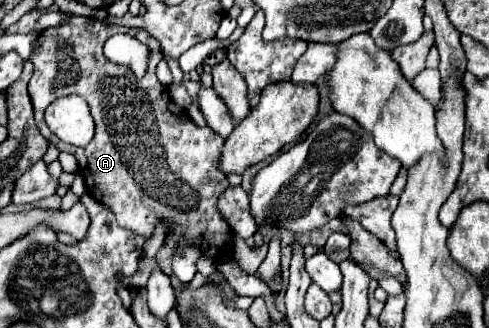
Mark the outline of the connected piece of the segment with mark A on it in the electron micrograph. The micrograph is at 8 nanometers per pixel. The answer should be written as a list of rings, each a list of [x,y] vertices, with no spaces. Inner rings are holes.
[[[69,16],[63,24],[41,32],[29,60],[35,68],[29,80],[29,96],[39,132],[61,152],[77,156],[87,192],[115,214],[117,224],[143,238],[151,238],[157,222],[167,226],[167,238],[155,256],[159,268],[167,276],[173,276],[171,260],[181,246],[195,246],[201,256],[213,262],[229,260],[235,234],[217,210],[219,196],[229,188],[225,174],[217,168],[225,140],[211,128],[193,126],[185,108],[179,108],[171,100],[169,90],[157,80],[155,66],[161,62],[159,44],[141,28],[115,26],[87,16]],[[115,32],[129,34],[149,48],[149,64],[141,80],[135,78],[129,66],[113,64],[105,58],[103,44]],[[69,94],[85,98],[95,120],[97,132],[85,148],[57,140],[43,120],[45,108]]]

